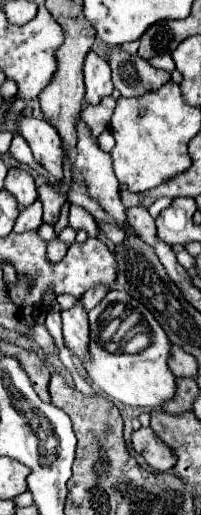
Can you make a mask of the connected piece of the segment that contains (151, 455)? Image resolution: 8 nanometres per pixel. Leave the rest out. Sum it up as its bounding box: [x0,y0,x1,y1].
[133,428,177,472]

